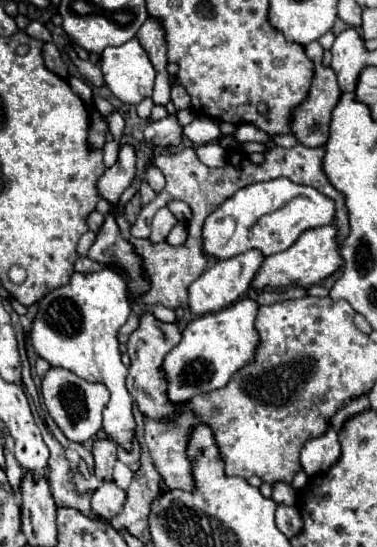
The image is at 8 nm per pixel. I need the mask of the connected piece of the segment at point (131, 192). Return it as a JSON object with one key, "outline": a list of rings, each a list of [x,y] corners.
{"outline":[[[131,185],[131,187],[127,187],[125,193],[119,197],[119,203],[113,203],[111,211],[105,215],[105,223],[101,225],[101,229],[99,229],[99,233],[97,233],[97,239],[95,239],[93,247],[89,249],[89,259],[111,267],[115,273],[119,273],[119,275],[123,277],[123,281],[127,283],[127,297],[129,297],[129,301],[139,301],[139,299],[151,289],[151,283],[149,283],[149,277],[147,277],[147,273],[145,273],[145,265],[143,265],[141,255],[135,251],[135,247],[133,247],[127,239],[123,239],[121,229],[119,229],[117,219],[115,219],[115,217],[117,217],[117,211],[123,211],[125,205],[135,197],[135,193],[137,193],[137,189]]]}

